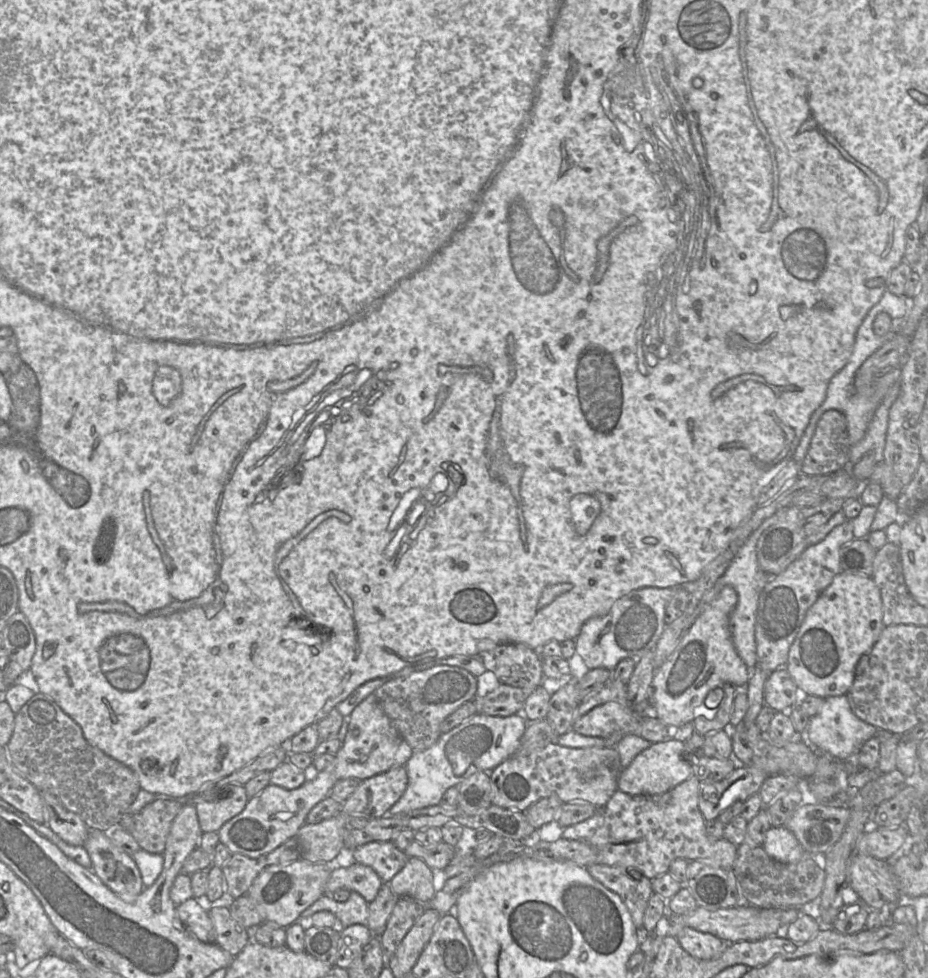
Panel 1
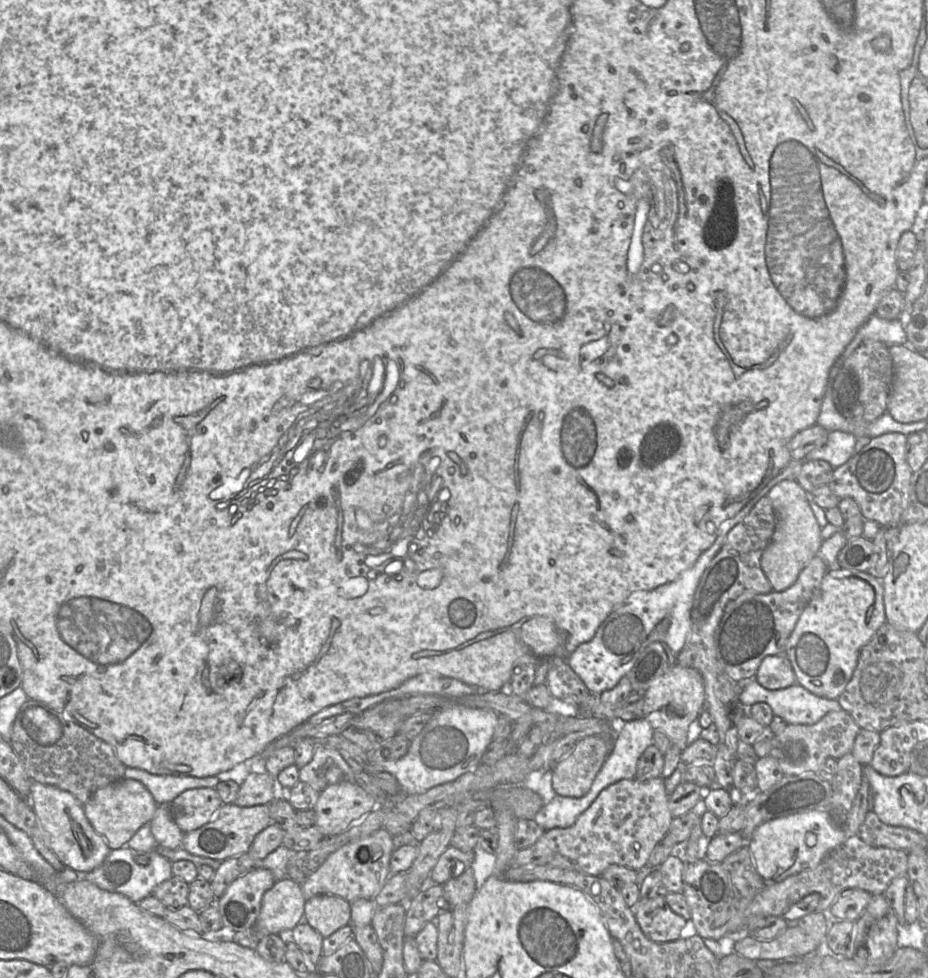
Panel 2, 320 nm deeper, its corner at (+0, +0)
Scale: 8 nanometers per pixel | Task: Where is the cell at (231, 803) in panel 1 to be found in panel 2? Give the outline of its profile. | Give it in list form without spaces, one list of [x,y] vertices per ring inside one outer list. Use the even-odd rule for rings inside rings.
[[[201,787],[188,789],[177,796],[170,804],[171,816],[181,831],[192,832],[210,822],[212,815],[223,805],[215,788]]]

